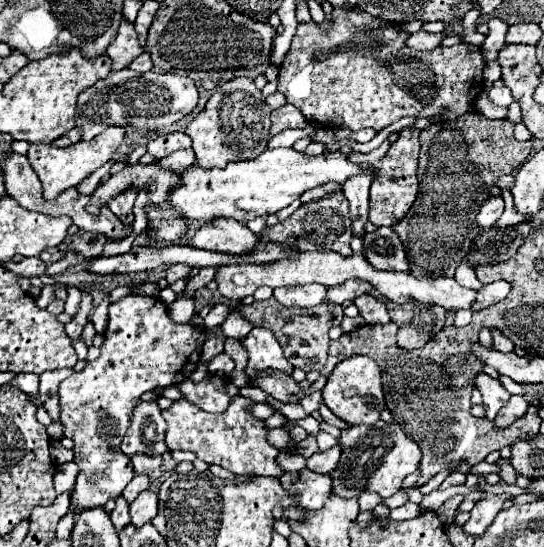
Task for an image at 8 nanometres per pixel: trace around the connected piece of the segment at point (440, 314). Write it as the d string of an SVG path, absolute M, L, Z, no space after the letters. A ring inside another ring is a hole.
M408 300L402 310L390 310L390 320L398 324L398 346L414 350L424 346L432 334L444 326L446 310L432 304L416 304Z

